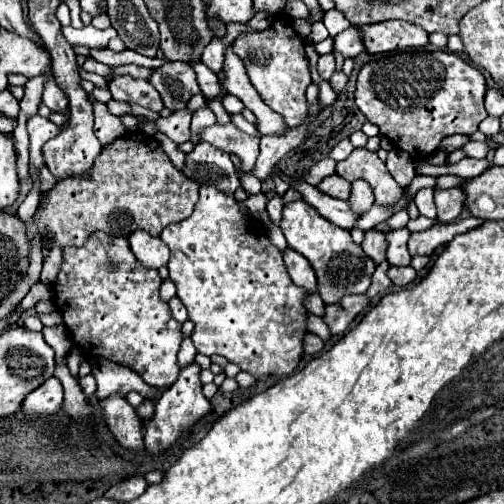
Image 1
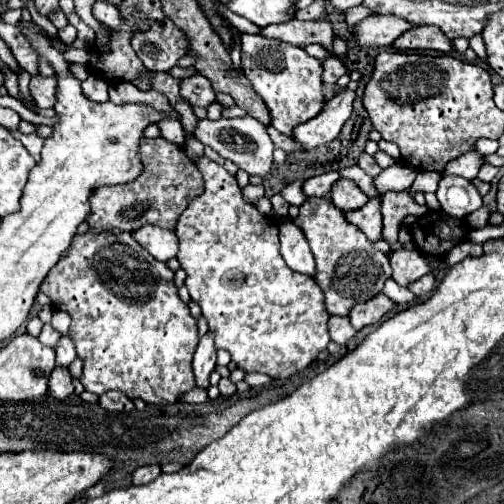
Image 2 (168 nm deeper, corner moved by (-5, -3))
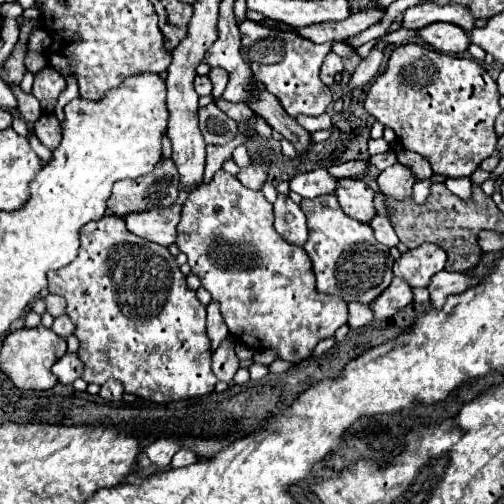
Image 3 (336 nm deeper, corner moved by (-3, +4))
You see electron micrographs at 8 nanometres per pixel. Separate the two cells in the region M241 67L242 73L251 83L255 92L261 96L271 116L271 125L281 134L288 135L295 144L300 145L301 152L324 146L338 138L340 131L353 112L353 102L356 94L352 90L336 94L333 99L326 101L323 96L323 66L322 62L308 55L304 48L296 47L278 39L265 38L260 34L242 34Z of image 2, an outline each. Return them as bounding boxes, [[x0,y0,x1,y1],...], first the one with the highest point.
[[242,34,322,138],[292,90,354,152]]

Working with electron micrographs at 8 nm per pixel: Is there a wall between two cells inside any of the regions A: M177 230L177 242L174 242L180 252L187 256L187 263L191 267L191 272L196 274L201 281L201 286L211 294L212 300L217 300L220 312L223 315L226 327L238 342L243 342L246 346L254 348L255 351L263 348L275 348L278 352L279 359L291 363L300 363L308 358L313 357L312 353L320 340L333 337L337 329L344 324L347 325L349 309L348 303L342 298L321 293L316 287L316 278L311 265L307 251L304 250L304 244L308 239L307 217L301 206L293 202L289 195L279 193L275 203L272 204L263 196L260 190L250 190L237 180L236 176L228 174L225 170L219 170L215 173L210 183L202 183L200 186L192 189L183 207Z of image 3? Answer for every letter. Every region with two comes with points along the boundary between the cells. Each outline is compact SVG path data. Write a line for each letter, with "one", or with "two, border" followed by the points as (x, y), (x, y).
A: two, border (273, 204), (274, 229), (290, 243), (303, 247)

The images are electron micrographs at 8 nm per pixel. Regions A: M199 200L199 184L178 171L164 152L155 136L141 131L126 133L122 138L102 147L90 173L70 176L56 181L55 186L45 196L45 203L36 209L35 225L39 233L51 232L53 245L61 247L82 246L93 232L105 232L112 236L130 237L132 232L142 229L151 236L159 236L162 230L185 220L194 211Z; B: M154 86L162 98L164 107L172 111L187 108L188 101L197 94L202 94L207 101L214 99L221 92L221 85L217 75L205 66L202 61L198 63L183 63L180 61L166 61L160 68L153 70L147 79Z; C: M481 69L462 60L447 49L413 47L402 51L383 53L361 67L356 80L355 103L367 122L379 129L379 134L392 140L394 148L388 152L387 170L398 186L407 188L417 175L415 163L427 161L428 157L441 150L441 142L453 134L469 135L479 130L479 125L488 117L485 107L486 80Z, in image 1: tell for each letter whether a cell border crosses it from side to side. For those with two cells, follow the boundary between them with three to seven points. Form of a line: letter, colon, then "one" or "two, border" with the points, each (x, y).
A: one
B: two, border (191, 64), (196, 78), (201, 92)
C: two, border (395, 146), (398, 150), (404, 151), (414, 163)

